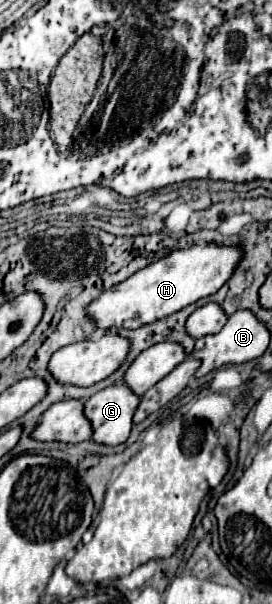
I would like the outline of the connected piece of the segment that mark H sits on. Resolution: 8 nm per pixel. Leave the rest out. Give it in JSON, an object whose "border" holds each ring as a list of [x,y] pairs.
{"border":[[[207,242],[203,246],[191,246],[187,250],[175,250],[169,256],[149,264],[147,268],[135,272],[121,284],[105,290],[97,300],[89,304],[89,316],[95,320],[97,328],[139,328],[143,324],[171,316],[185,306],[197,302],[199,298],[215,294],[235,272],[235,264],[243,258],[243,248],[221,246]]]}

